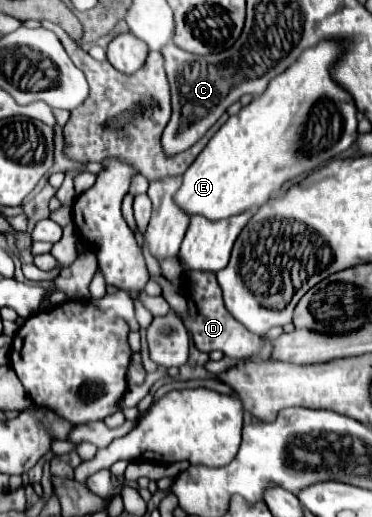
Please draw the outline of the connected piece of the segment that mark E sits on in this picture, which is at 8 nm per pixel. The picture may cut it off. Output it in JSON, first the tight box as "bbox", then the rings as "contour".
{"bbox":[175,42,355,220],"contour":[[[319,42],[313,48],[307,48],[299,56],[299,62],[291,64],[291,70],[285,70],[283,74],[279,74],[279,78],[273,78],[271,86],[267,86],[261,96],[255,96],[251,104],[243,106],[237,116],[231,116],[217,130],[217,134],[209,140],[197,160],[183,174],[183,184],[175,194],[177,204],[187,214],[201,214],[209,220],[221,220],[241,214],[249,208],[259,208],[269,198],[277,196],[287,182],[303,178],[311,170],[325,166],[329,160],[345,152],[355,142],[355,100],[331,78],[331,66],[335,66],[335,58],[343,54],[341,46],[343,42]]]}

